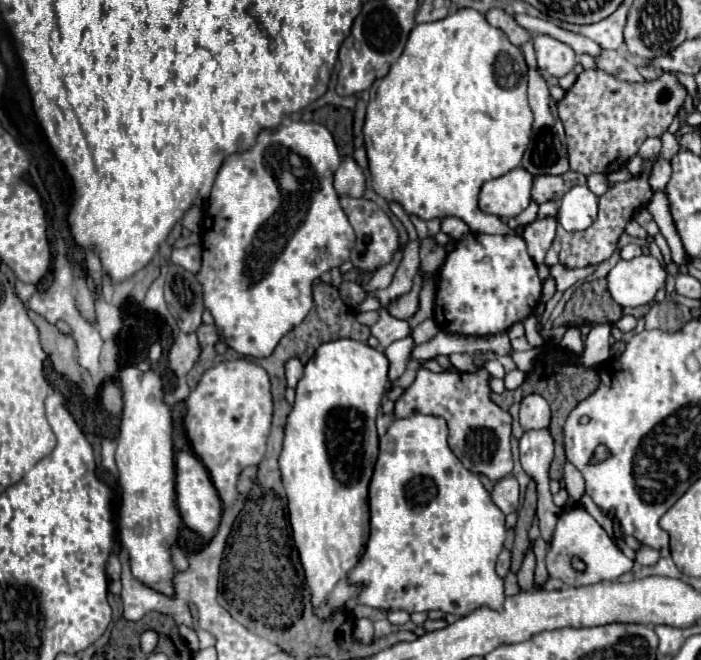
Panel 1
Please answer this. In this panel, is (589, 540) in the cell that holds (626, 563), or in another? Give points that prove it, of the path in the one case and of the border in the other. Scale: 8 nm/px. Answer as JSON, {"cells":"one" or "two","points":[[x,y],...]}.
{"cells":"one","points":[[604,562]]}

